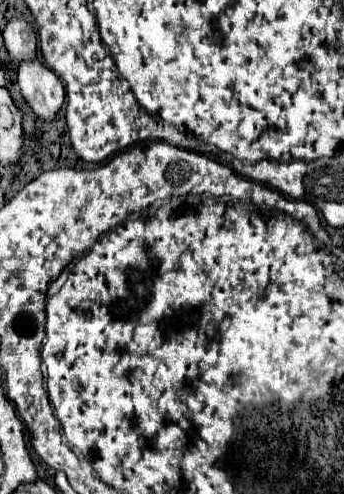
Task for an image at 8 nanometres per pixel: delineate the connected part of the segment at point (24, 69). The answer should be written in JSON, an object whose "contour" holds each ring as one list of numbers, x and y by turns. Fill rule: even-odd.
{"contour":[[37,56,35,60,23,60,17,70,17,84,31,110,41,120,55,118,57,110,63,106,65,90,51,68,47,68]]}

